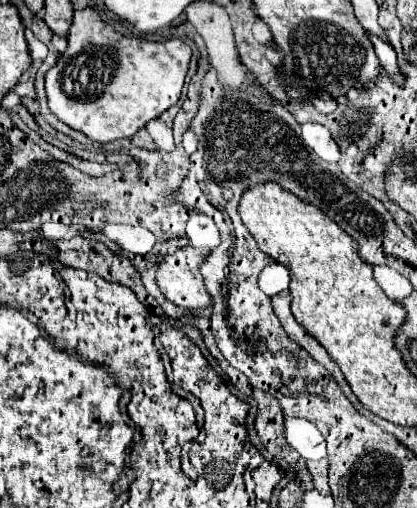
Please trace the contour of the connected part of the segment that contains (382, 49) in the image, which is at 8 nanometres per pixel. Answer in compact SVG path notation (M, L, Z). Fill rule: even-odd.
M366 31L366 37L372 41L374 51L376 51L376 57L380 59L380 63L386 67L386 71L388 71L392 77L396 77L396 73L400 73L400 71L398 71L398 63L396 63L396 53L394 53L394 49L392 49L388 43L384 43L382 39L378 39L378 37L374 37L372 33L368 33L368 31Z

